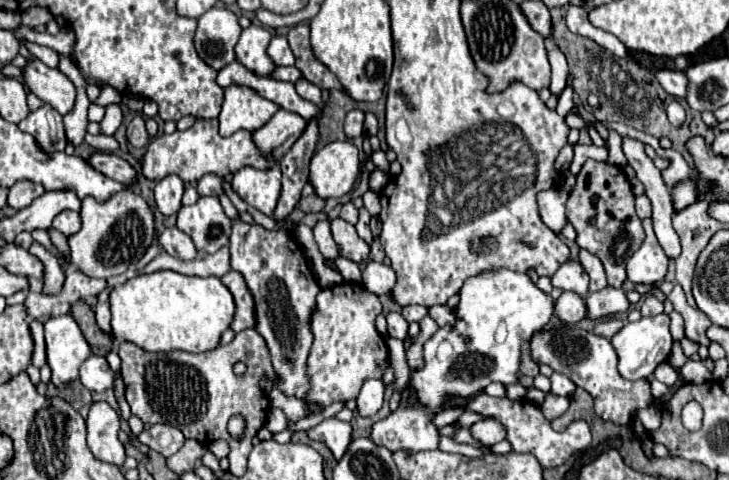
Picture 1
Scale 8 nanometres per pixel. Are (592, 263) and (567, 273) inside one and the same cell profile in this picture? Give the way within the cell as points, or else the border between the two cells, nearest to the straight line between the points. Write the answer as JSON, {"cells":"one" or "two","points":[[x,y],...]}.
{"cells":"two","points":[[578,260],[581,262],[581,265],[585,268],[587,275],[589,275],[591,279],[588,288],[589,293]]}

